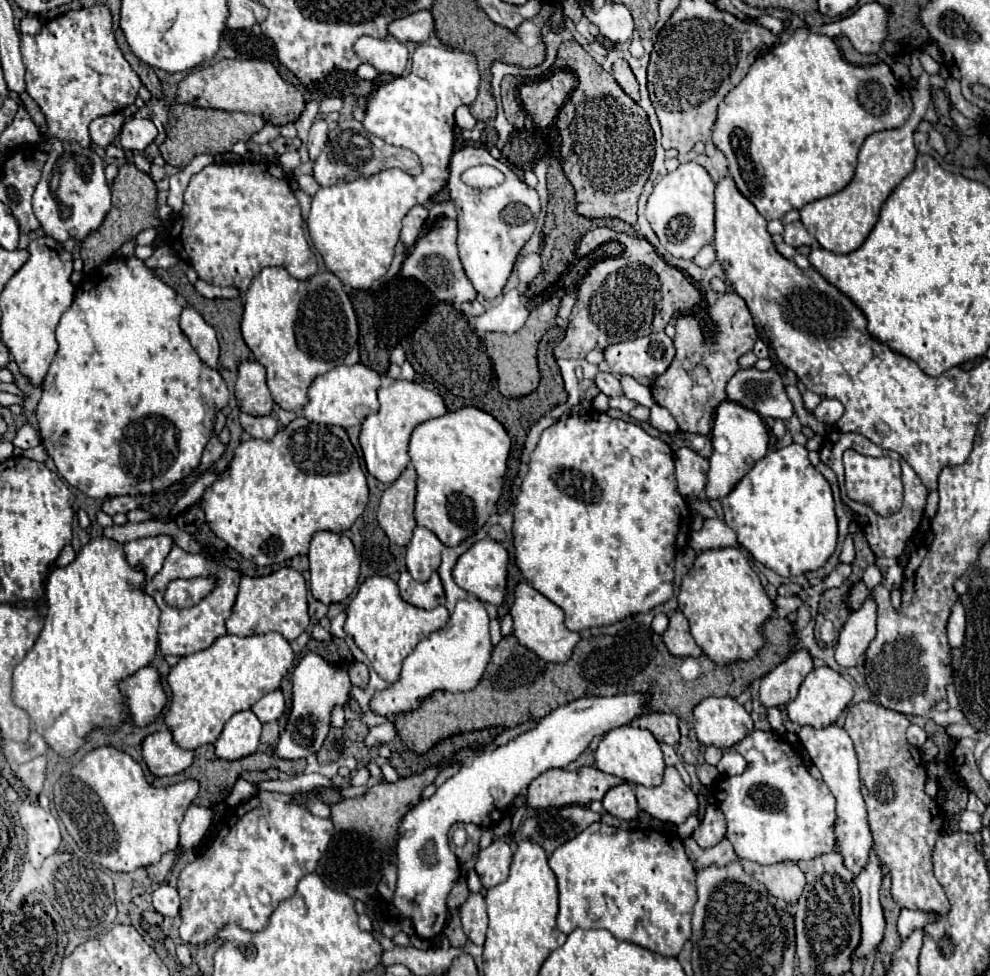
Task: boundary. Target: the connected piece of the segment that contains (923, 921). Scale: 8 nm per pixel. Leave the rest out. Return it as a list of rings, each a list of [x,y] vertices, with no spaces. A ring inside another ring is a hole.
[[[902,908],[900,916],[898,916],[898,934],[902,938],[908,938],[914,928],[924,928],[928,922],[938,922],[938,914],[936,912]]]

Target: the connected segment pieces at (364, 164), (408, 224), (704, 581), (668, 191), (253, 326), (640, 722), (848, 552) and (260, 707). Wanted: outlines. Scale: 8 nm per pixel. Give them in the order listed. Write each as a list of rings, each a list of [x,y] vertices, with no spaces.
[[[344,120],[344,122],[338,122],[336,128],[330,130],[326,148],[314,160],[312,172],[320,186],[334,186],[336,182],[352,182],[356,178],[368,178],[368,176],[378,174],[380,170],[388,170],[388,168],[400,168],[412,176],[420,174],[420,170],[422,170],[418,156],[412,154],[410,150],[390,146],[384,140],[380,140],[378,136],[368,134],[368,130],[364,130],[364,126],[356,120]]]
[[[414,206],[402,220],[402,234],[400,240],[406,246],[412,246],[422,230],[423,224],[428,218],[428,210],[424,206]]]
[[[736,546],[704,550],[696,556],[690,572],[682,578],[678,610],[688,618],[690,632],[704,654],[716,664],[750,660],[764,644],[762,624],[774,612],[758,574],[744,552]]]
[[[696,162],[680,164],[654,186],[646,204],[646,218],[672,256],[692,260],[704,244],[714,240],[714,182],[710,174]]]
[[[264,268],[250,284],[244,300],[242,336],[256,360],[266,368],[266,384],[282,410],[298,412],[308,402],[306,390],[312,380],[340,364],[358,362],[358,322],[342,282],[332,272],[318,272],[310,280],[296,280],[284,268]]]
[[[652,710],[652,712],[636,718],[634,724],[638,728],[650,730],[658,742],[676,744],[680,740],[679,718],[676,718],[674,714],[664,714],[664,712]]]
[[[848,536],[844,546],[842,546],[842,550],[840,550],[838,560],[840,560],[840,564],[852,564],[854,558],[856,558],[856,552],[854,552],[854,546],[852,546],[852,538]]]
[[[274,690],[274,692],[264,694],[264,696],[252,706],[252,712],[258,716],[260,722],[278,720],[278,718],[282,716],[282,712],[284,712],[282,692],[280,692],[280,690]]]

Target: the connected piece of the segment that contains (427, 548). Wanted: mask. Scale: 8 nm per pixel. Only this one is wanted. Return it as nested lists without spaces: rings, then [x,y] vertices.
[[[416,526],[414,536],[406,550],[406,568],[418,582],[428,582],[430,574],[440,566],[440,552],[444,544],[426,528]]]

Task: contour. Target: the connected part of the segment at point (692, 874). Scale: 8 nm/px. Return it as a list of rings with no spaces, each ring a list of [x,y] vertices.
[[[596,822],[576,838],[564,842],[564,846],[558,846],[548,864],[558,878],[558,928],[564,934],[576,928],[604,928],[618,940],[672,958],[680,954],[684,942],[690,938],[690,920],[696,904],[696,870],[678,836],[666,836],[654,830],[622,830]]]

